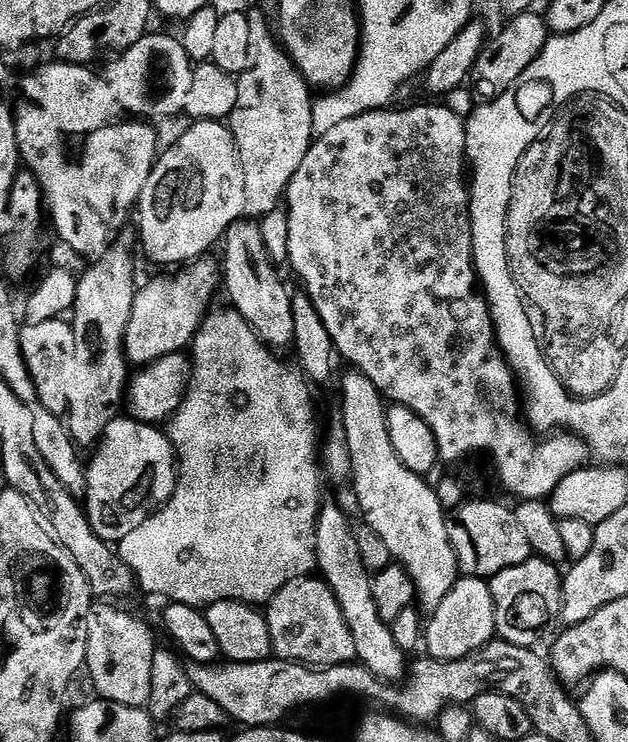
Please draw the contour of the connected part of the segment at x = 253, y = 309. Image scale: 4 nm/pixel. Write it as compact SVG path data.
M244 218L230 225L228 235L222 241L224 260L222 259L222 288L228 291L231 307L258 334L266 347L273 350L291 349L294 345L293 293L280 281L277 265L272 263L262 242L262 230L259 223Z

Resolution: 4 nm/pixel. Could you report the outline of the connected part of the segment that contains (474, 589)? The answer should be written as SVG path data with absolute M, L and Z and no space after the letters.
M464 576L446 594L442 606L438 606L427 617L422 632L422 648L434 660L461 660L491 644L495 636L496 619L491 583L479 580L477 576Z

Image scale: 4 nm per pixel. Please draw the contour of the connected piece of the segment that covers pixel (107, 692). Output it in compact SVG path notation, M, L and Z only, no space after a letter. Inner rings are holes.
M96 602L90 610L84 659L86 676L88 672L99 699L131 708L144 708L150 698L150 670L154 667L158 641L152 637L146 621L112 604L115 603Z

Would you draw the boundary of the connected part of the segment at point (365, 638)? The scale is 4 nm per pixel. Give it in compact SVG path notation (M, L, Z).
M325 503L316 519L316 562L319 575L330 586L334 598L338 598L338 606L342 606L346 626L350 626L354 638L356 660L370 669L377 681L403 681L410 667L406 653L394 640L390 625L378 614L378 606L374 606L373 577L362 562L362 554L358 554L354 524L336 504Z

